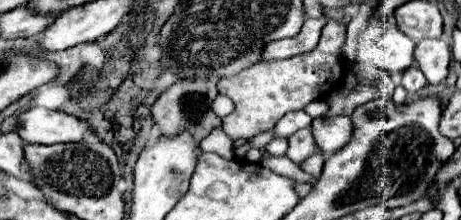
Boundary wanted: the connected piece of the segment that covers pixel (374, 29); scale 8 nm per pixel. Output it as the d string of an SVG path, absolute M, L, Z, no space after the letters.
M368 22L358 36L358 56L390 76L404 74L414 62L416 44L392 22Z

